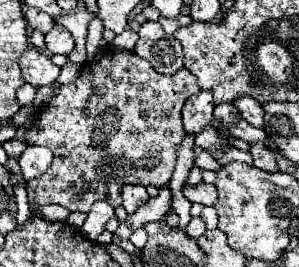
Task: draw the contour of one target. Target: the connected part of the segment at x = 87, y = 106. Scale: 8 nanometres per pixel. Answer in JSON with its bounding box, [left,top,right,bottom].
[24,48,200,214]

